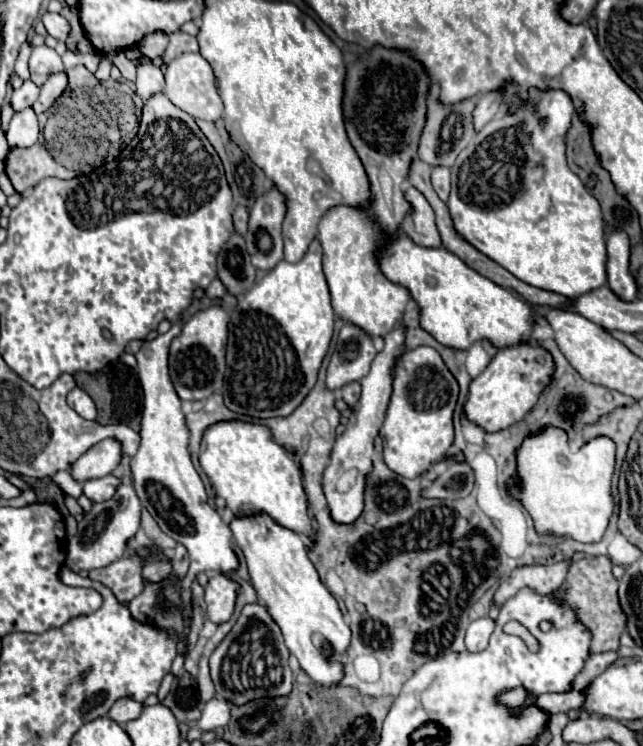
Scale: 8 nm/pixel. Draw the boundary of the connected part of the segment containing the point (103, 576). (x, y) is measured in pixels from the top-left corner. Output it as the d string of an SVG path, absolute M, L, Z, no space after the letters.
M123 558L123 560L113 562L107 568L91 570L89 578L105 584L115 594L115 598L123 604L127 604L135 596L139 596L145 586L145 582L141 578L139 558Z

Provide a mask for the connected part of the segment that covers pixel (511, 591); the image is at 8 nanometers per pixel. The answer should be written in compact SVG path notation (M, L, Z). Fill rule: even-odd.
M559 562L559 564L551 564L551 566L515 568L511 572L511 576L499 584L499 588L493 596L493 604L501 608L509 598L513 598L523 588L529 588L535 594L549 594L559 588L559 584L563 582L563 578L567 574L567 568L569 568L567 562Z

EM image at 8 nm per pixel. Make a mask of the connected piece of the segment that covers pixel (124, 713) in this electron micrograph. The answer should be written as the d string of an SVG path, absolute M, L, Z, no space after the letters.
M119 698L113 706L111 706L111 710L107 712L107 716L113 720L113 722L117 722L119 726L123 726L123 724L127 724L129 720L133 720L133 718L137 718L139 714L141 714L141 704L139 702L135 702L133 698Z

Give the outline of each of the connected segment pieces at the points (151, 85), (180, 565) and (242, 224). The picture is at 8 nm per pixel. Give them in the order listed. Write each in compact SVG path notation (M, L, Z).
M143 64L137 68L137 94L143 100L149 100L153 94L165 92L165 78L163 72L151 64Z
M177 544L177 548L173 550L173 570L179 578L185 576L189 570L189 554L183 544Z
M237 206L233 212L233 224L235 224L235 232L245 236L247 234L247 220L249 220L249 212L243 206Z

